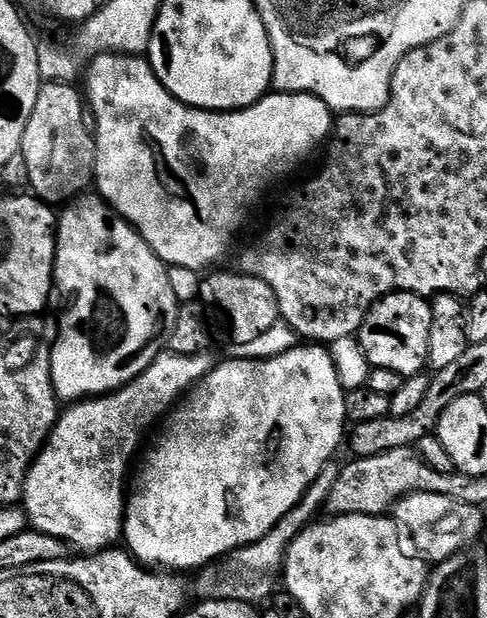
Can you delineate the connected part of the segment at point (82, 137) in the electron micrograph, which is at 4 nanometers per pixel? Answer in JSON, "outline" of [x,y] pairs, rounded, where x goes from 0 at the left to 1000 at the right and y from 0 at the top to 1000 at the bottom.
{"outline":[[[146,133],[90,134],[47,218],[43,244],[60,275],[62,309],[107,333],[136,332],[177,312],[195,288],[195,223],[175,180],[172,150],[154,139]]]}

